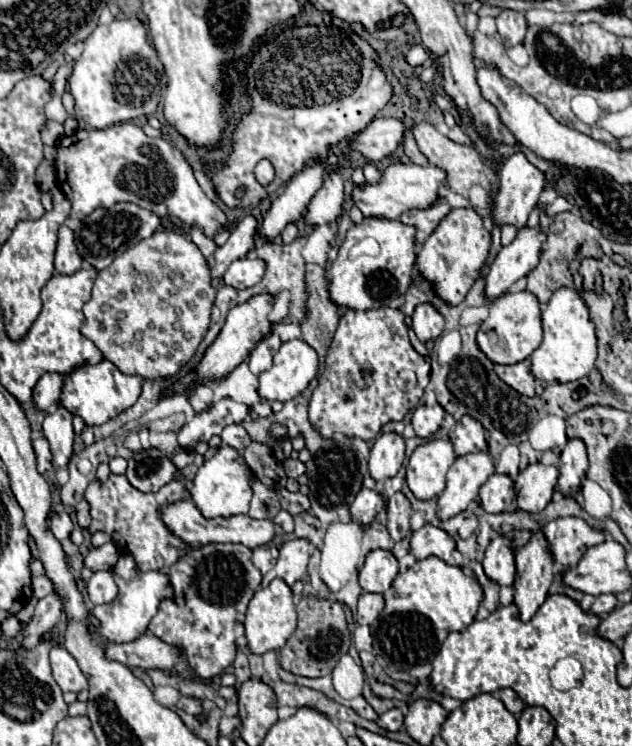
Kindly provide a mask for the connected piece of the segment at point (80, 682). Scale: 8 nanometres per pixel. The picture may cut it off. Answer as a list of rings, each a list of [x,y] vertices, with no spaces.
[[[54,647],[50,651],[50,667],[56,683],[62,691],[74,691],[80,693],[88,687],[86,675],[80,671],[76,659],[62,647]]]

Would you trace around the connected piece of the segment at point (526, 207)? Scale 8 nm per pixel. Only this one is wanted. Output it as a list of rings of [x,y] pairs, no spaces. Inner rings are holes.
[[[516,153],[512,157],[506,159],[506,163],[502,165],[500,171],[500,187],[494,193],[494,205],[492,205],[492,217],[498,223],[498,227],[504,225],[514,225],[514,227],[524,227],[528,221],[528,215],[532,213],[532,209],[536,207],[538,195],[546,185],[546,177],[540,169],[536,169],[534,165],[528,163],[528,159],[522,153]]]

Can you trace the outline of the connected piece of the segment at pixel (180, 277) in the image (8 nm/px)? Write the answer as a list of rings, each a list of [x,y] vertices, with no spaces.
[[[156,231],[152,237],[124,251],[106,269],[98,271],[92,287],[92,297],[84,305],[82,333],[94,341],[102,355],[114,363],[124,375],[136,375],[148,381],[168,379],[192,359],[198,349],[198,337],[204,337],[210,327],[210,311],[216,291],[210,285],[210,269],[200,249],[187,235],[174,231]]]

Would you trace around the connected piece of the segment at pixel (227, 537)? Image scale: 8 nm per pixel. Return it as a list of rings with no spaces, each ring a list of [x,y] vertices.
[[[176,501],[176,503],[168,503],[160,509],[160,519],[162,523],[168,527],[168,531],[172,531],[172,535],[176,535],[178,539],[184,539],[186,543],[212,543],[212,541],[220,541],[220,543],[242,543],[246,547],[264,547],[268,545],[280,531],[282,527],[276,525],[272,519],[252,519],[248,515],[234,515],[230,519],[204,519],[202,513],[194,507],[192,501]]]

